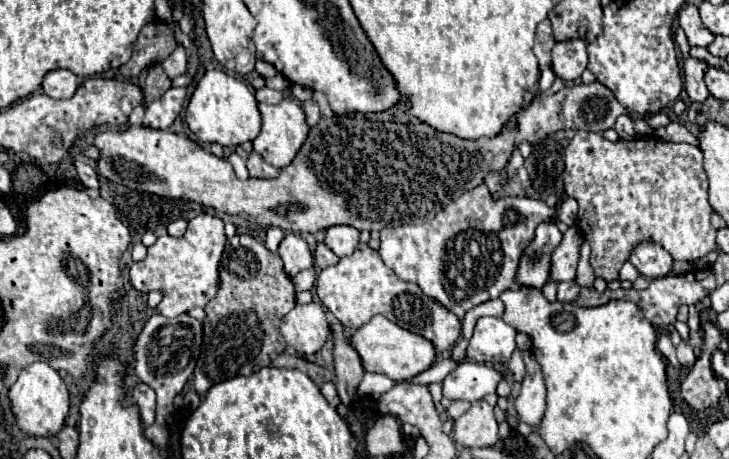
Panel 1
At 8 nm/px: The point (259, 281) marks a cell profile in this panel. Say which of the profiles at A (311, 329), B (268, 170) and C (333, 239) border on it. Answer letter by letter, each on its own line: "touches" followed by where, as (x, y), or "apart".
A: touches (279, 326)
B: apart
C: apart

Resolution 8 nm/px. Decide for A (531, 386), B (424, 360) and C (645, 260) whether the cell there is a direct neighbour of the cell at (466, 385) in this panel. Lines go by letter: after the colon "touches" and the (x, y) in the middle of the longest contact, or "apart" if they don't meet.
A: apart
B: apart
C: apart

